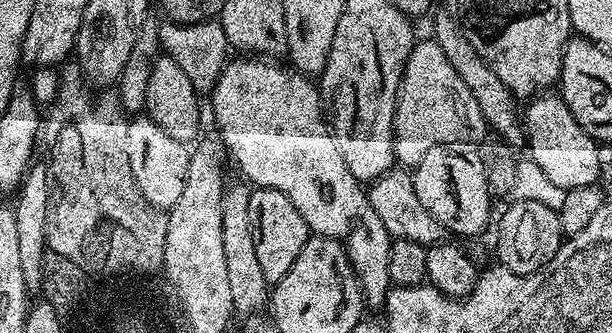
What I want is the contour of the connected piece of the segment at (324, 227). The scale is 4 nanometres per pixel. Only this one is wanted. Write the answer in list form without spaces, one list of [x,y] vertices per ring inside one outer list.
[[[233,58],[226,63],[223,74],[219,74],[219,82],[211,93],[213,120],[221,131],[219,138],[226,153],[231,160],[233,156],[238,170],[246,176],[242,177],[250,185],[287,194],[287,198],[291,198],[291,206],[295,206],[295,210],[303,214],[303,222],[307,222],[310,233],[330,236],[332,240],[340,240],[344,244],[361,284],[361,299],[370,309],[380,309],[389,297],[391,287],[389,267],[393,240],[379,214],[372,208],[369,193],[362,181],[357,180],[351,170],[347,170],[347,162],[343,162],[343,154],[339,154],[339,146],[326,123],[327,116],[323,111],[318,85],[296,68],[284,63],[281,65],[281,62],[274,62],[269,58],[237,59],[241,60]]]

